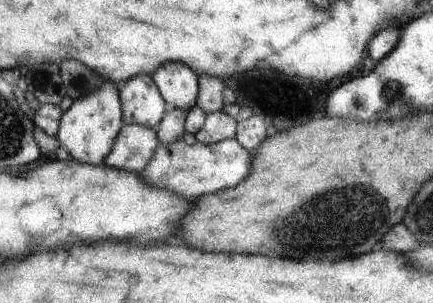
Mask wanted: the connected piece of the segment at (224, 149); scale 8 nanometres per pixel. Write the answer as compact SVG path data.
M235 137L225 139L216 145L196 143L192 146L182 139L172 142L170 146L160 143L160 148L156 150L151 164L142 170L141 175L152 186L175 191L176 194L186 198L198 199L204 195L238 186L255 168L255 156L256 150L247 150Z

